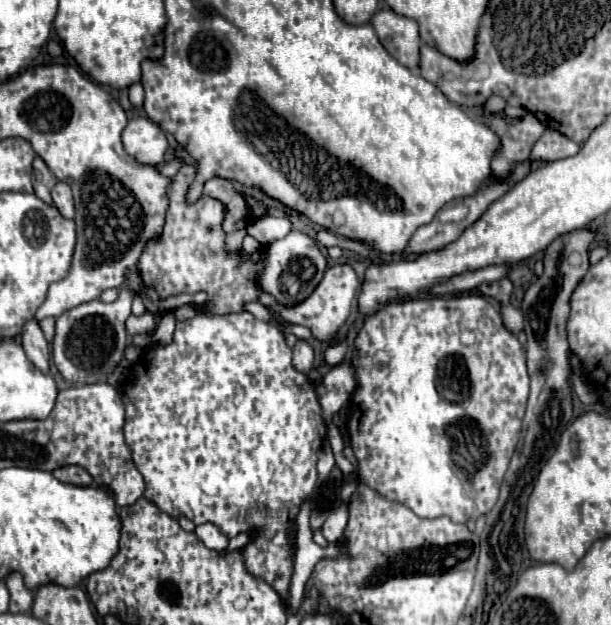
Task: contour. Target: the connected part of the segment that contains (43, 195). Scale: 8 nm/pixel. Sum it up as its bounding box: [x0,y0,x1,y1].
[33,155,57,203]

